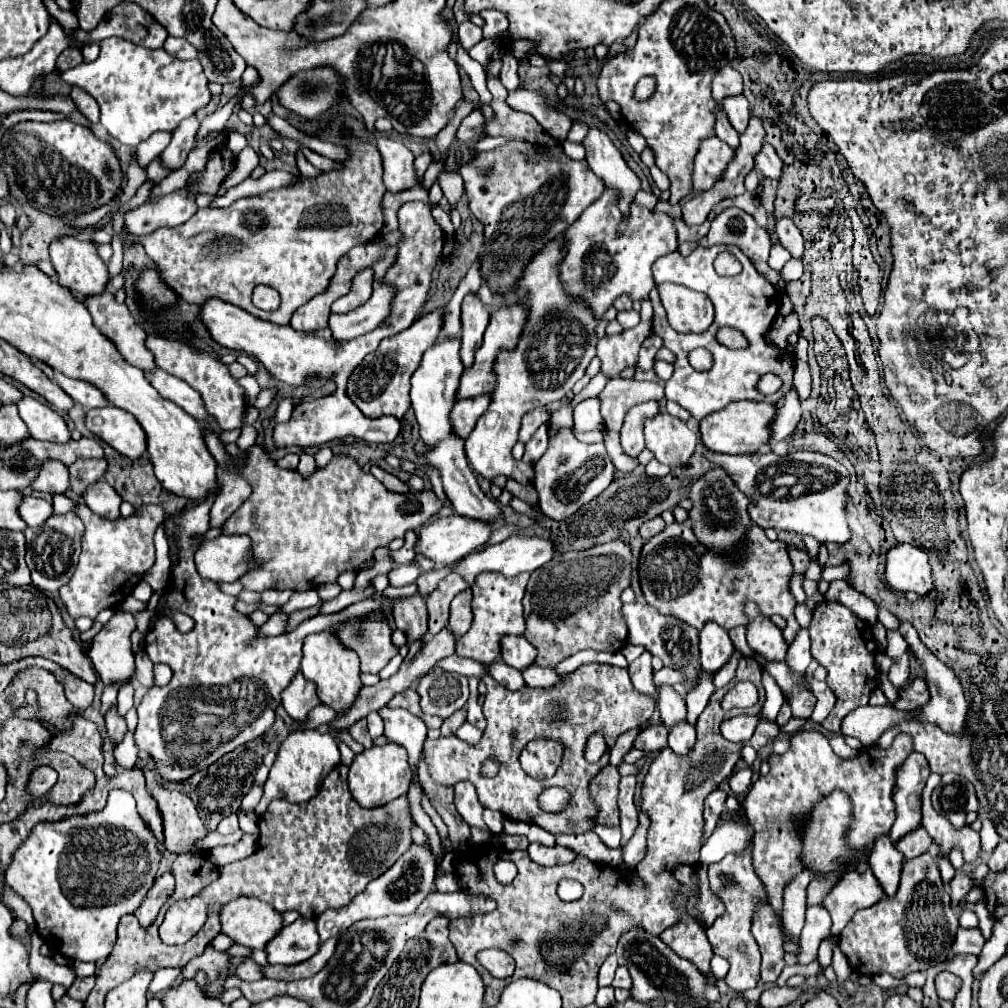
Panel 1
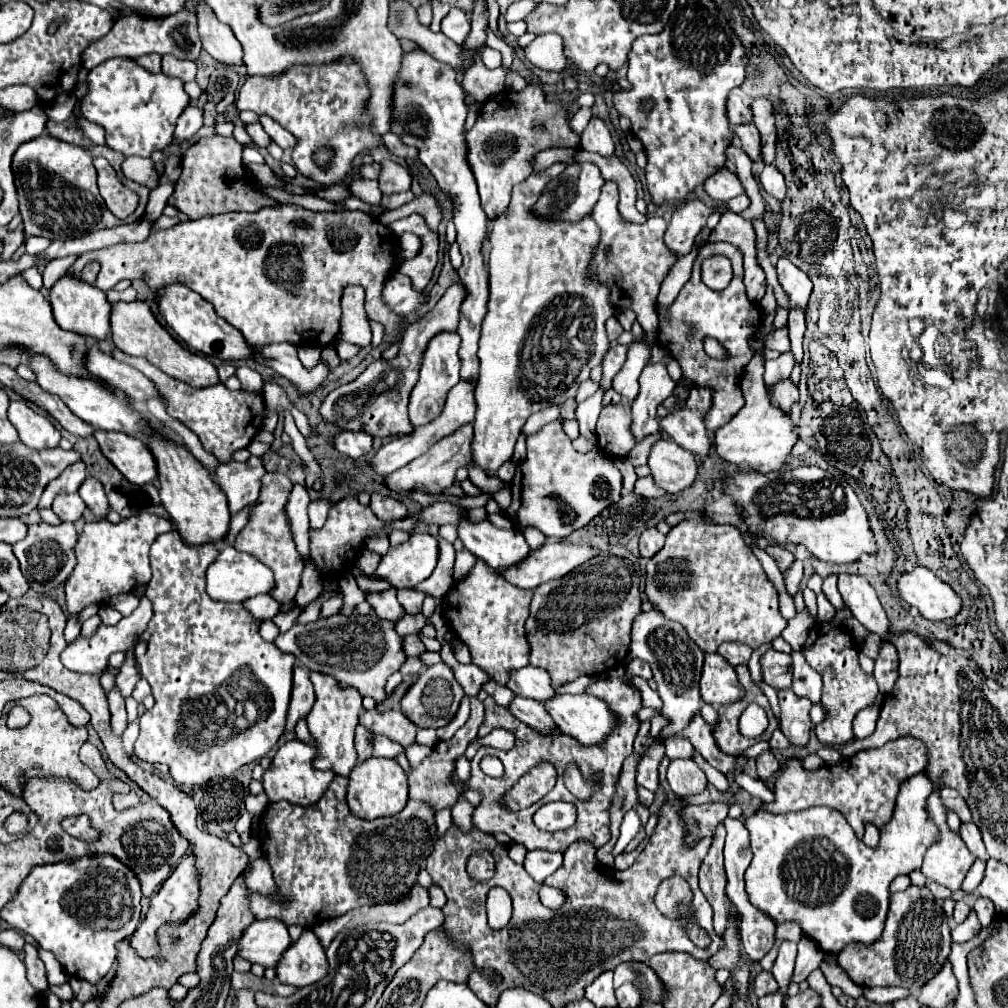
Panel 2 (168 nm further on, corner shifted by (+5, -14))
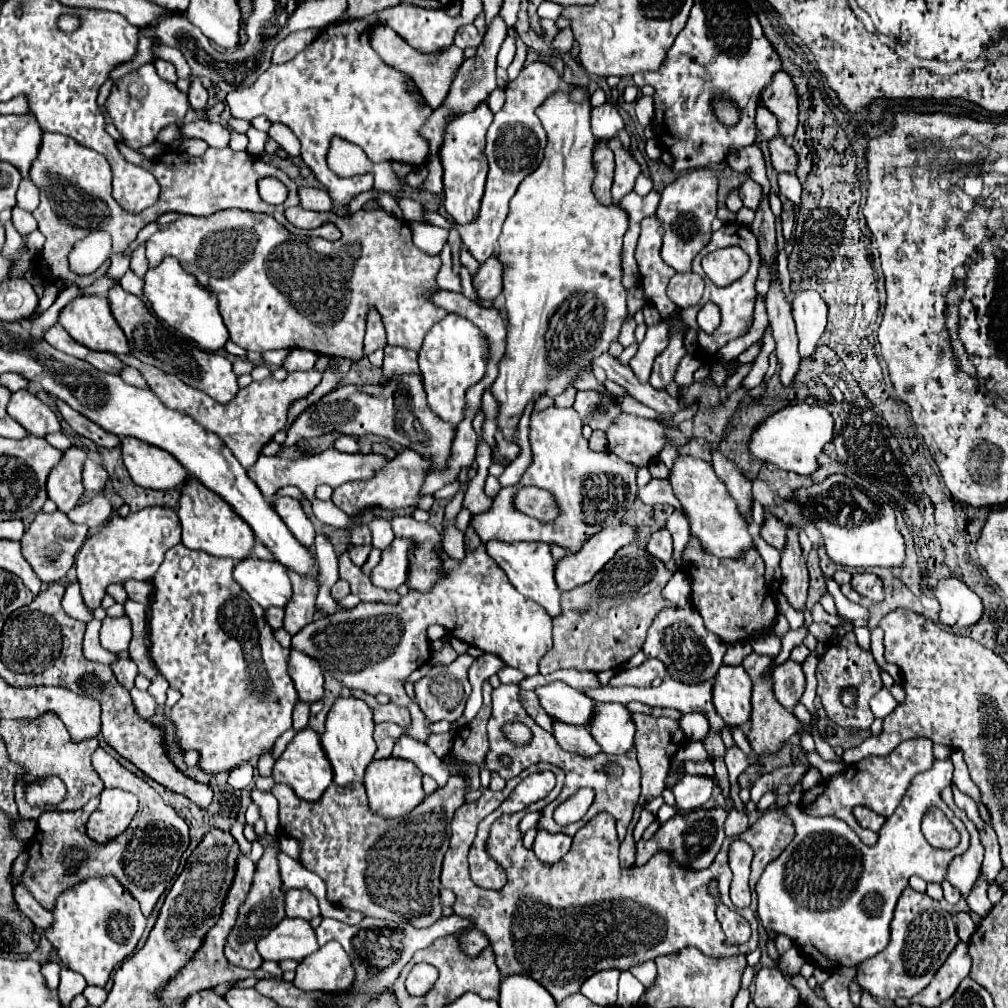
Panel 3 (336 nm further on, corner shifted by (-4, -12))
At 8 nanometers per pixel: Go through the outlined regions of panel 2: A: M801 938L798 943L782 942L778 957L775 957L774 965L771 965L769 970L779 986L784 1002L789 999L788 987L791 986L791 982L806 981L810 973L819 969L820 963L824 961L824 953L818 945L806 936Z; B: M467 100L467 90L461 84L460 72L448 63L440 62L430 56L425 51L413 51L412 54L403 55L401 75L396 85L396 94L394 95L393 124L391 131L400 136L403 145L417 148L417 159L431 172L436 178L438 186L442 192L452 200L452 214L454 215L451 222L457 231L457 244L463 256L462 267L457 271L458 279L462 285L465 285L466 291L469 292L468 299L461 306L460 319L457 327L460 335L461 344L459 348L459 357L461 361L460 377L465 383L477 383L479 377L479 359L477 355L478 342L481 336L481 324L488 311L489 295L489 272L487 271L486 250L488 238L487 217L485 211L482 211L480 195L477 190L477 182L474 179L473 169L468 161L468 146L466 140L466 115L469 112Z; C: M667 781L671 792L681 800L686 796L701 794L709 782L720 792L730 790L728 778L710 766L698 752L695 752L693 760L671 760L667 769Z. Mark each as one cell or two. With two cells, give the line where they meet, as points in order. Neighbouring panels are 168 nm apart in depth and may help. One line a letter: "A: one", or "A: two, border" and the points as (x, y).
A: two, border (797, 943), (794, 962), (791, 981)
B: one
C: two, border (694, 759), (703, 770), (709, 781)

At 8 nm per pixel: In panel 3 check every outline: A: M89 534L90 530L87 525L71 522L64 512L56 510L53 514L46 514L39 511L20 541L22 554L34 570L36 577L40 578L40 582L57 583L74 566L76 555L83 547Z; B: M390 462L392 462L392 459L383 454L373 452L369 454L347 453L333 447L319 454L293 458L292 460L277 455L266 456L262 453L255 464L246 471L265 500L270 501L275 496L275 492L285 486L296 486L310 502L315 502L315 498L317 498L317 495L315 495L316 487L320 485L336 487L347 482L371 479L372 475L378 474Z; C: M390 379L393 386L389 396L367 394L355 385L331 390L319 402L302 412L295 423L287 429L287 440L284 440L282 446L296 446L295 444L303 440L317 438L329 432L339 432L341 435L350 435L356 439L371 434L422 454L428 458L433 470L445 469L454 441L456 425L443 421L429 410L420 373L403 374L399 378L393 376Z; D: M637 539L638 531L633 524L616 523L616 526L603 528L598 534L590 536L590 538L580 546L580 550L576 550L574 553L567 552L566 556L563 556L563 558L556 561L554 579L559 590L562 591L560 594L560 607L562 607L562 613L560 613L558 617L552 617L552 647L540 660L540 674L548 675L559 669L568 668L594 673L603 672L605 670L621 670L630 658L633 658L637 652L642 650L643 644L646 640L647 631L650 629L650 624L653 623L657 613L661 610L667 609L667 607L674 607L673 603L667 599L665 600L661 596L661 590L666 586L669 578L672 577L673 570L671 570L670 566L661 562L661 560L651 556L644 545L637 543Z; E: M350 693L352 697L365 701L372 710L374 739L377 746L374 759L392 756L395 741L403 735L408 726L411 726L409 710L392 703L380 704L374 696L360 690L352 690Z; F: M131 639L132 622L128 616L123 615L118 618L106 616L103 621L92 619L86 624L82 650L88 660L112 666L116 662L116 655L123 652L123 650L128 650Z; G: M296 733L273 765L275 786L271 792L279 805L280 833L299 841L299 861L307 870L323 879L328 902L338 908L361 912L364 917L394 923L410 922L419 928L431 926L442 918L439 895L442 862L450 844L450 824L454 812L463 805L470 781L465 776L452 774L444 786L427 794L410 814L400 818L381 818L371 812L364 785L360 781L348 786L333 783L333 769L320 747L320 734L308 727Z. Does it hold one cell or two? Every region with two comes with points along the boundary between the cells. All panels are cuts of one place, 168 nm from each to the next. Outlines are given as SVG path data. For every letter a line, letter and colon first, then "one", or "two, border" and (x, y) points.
A: one
B: one
C: one
D: two, border (636, 542), (624, 545), (588, 581), (562, 591)
E: two, border (374, 723), (391, 722), (398, 725), (403, 731)
F: two, border (102, 621), (98, 630), (99, 642), (105, 649), (116, 654)
G: two, border (275, 783), (285, 783), (299, 797), (307, 801), (318, 799), (332, 783)

